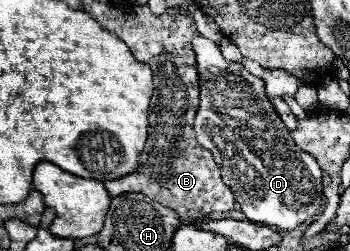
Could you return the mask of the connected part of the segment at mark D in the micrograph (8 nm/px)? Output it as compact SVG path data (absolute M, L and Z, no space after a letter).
M198 36L192 44L200 74L200 108L196 112L194 132L198 142L214 154L214 160L222 172L222 180L234 192L240 210L250 222L260 222L280 230L294 230L300 224L310 222L322 204L322 170L318 162L308 156L308 152L302 152L290 138L290 130L284 126L280 116L276 116L268 100L264 80L252 76L242 64L228 62L214 42Z

